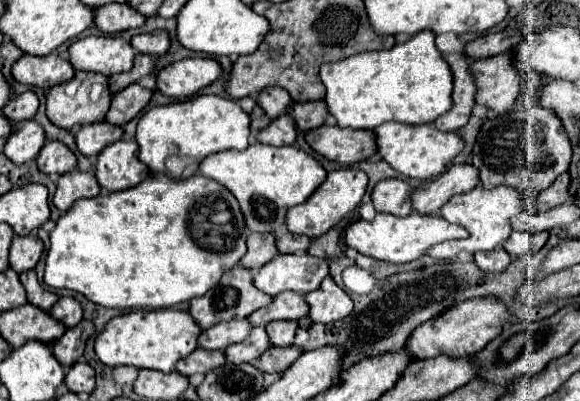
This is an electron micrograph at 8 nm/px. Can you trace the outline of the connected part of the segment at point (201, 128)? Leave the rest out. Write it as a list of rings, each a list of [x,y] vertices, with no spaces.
[[[208,94],[194,96],[190,100],[174,102],[168,106],[150,108],[138,120],[136,128],[136,142],[140,146],[138,158],[152,172],[166,172],[164,160],[170,154],[192,158],[192,162],[182,172],[182,180],[194,176],[198,172],[198,164],[208,154],[222,150],[244,150],[248,146],[248,136],[250,136],[250,116],[234,100]]]

